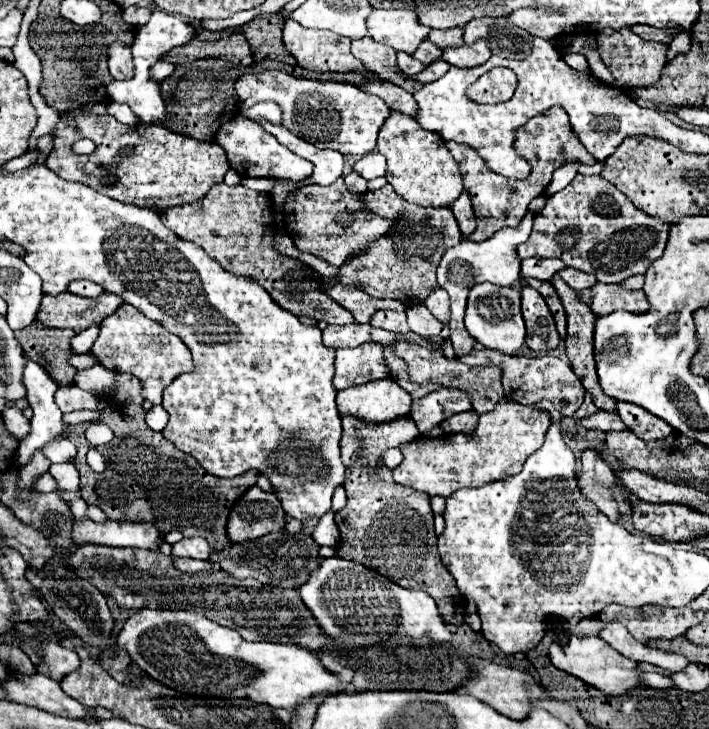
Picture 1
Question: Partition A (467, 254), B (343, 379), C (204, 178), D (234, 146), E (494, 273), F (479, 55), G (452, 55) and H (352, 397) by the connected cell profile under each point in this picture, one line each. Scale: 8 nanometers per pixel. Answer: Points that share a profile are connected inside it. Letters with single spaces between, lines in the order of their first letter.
A E
B
C
D
F G
H

